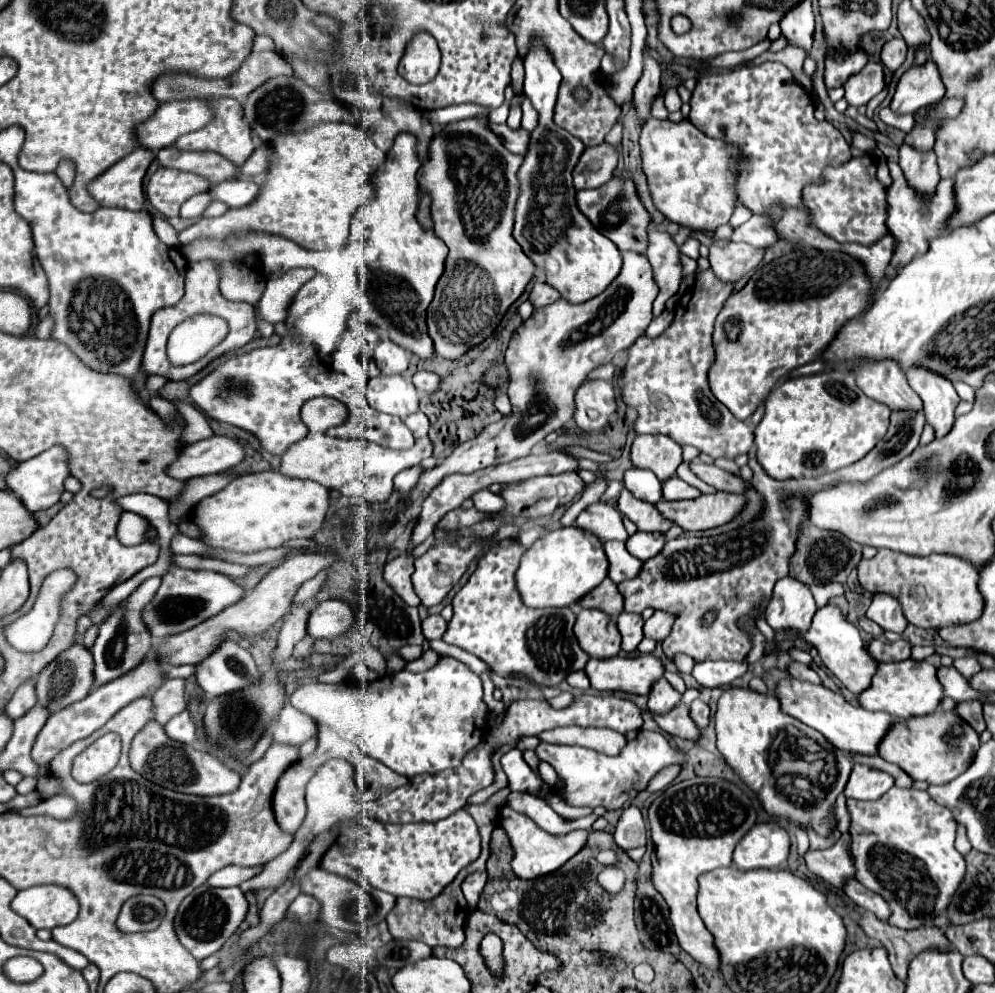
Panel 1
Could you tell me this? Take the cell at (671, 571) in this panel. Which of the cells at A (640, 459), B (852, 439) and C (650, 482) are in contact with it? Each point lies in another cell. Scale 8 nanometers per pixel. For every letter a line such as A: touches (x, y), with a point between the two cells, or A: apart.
A: apart
B: touches (821, 474)
C: apart

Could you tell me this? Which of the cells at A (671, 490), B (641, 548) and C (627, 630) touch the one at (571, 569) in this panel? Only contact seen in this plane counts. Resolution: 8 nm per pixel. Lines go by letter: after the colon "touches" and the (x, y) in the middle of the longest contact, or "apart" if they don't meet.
A: apart
B: apart
C: apart

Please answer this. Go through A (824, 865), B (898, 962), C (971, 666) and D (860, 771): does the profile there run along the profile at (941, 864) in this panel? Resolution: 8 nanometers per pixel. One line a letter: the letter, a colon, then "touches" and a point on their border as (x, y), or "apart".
A: touches (852, 855)
B: touches (905, 928)
C: apart
D: touches (870, 800)

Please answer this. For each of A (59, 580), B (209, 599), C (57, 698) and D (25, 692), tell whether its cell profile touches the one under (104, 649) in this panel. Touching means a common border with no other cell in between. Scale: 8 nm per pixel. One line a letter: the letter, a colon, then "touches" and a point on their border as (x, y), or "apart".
A: apart
B: touches (144, 609)
C: touches (93, 667)
D: apart

